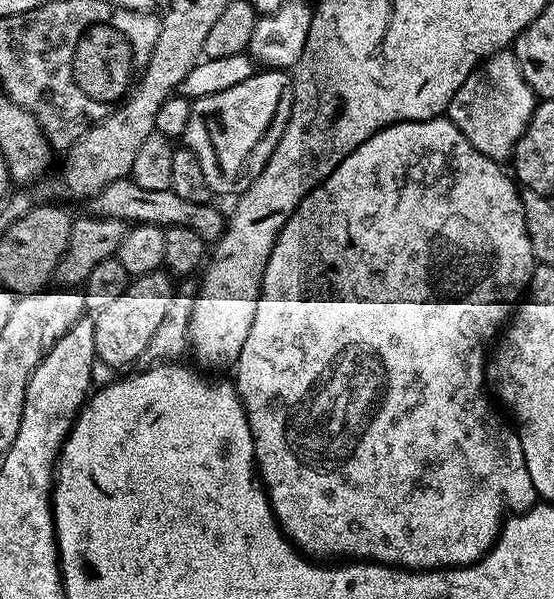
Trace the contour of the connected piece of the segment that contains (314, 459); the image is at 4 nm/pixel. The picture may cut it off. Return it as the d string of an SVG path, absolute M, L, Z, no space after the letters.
M447 118L435 120L403 120L400 124L386 126L380 132L375 132L362 146L355 148L333 172L319 184L310 195L302 201L295 212L289 216L286 226L276 239L274 250L270 254L270 262L266 262L266 274L262 274L262 286L258 298L258 310L254 310L254 326L250 326L250 335L242 345L242 354L234 365L234 383L236 392L244 409L248 411L250 430L254 438L256 451L256 466L258 475L268 494L268 501L272 504L272 512L277 522L283 528L285 536L296 545L299 551L309 558L324 558L320 556L336 556L332 558L351 558L356 562L375 562L390 564L397 568L409 570L443 570L445 568L465 568L468 564L478 562L490 551L500 535L500 526L509 514L519 514L537 503L538 495L534 483L530 480L530 471L527 470L526 458L523 457L519 435L507 419L503 420L492 409L493 401L486 391L486 353L490 345L497 339L498 333L509 323L514 309L525 295L528 284L532 280L532 270L536 267L536 255L530 246L530 234L526 230L524 217L524 201L517 181L507 171L503 172L501 161L492 160L486 154L480 153L467 141L458 126Z

